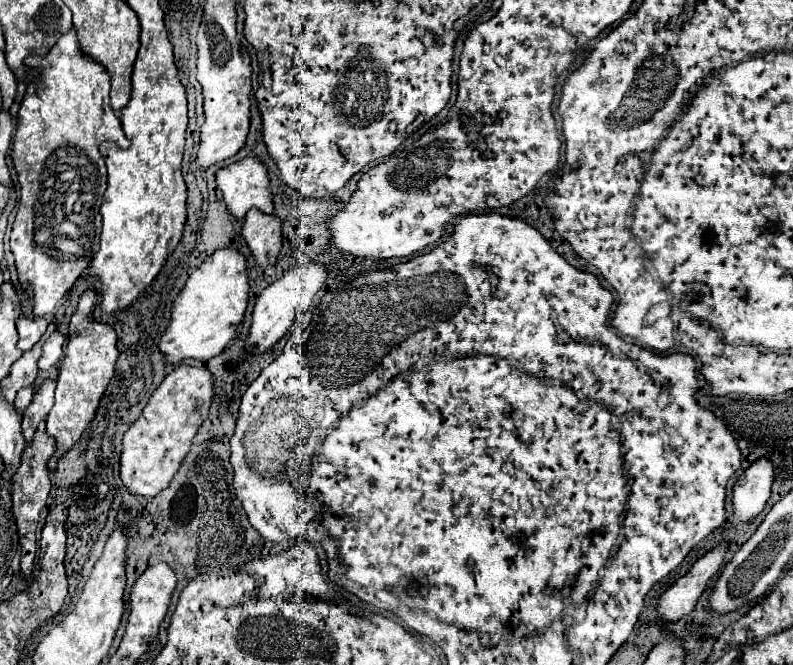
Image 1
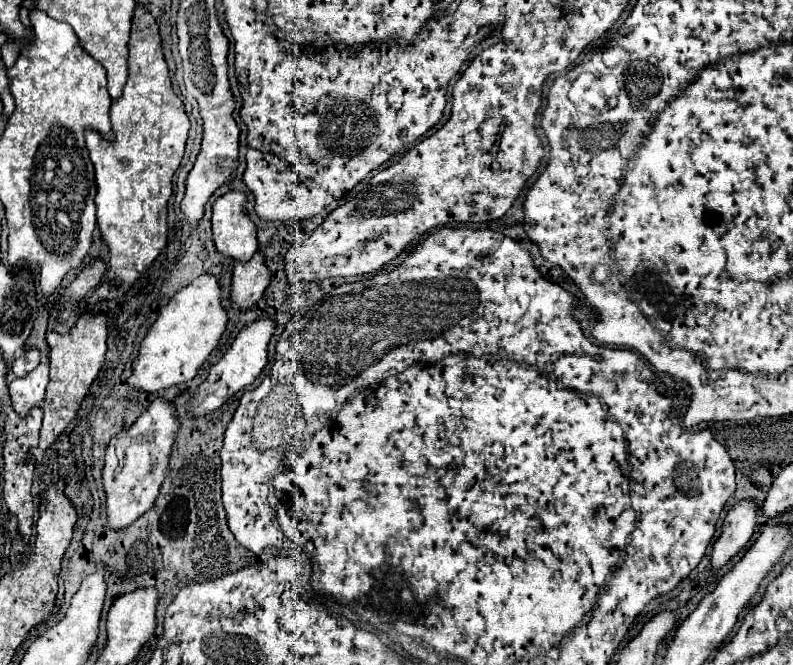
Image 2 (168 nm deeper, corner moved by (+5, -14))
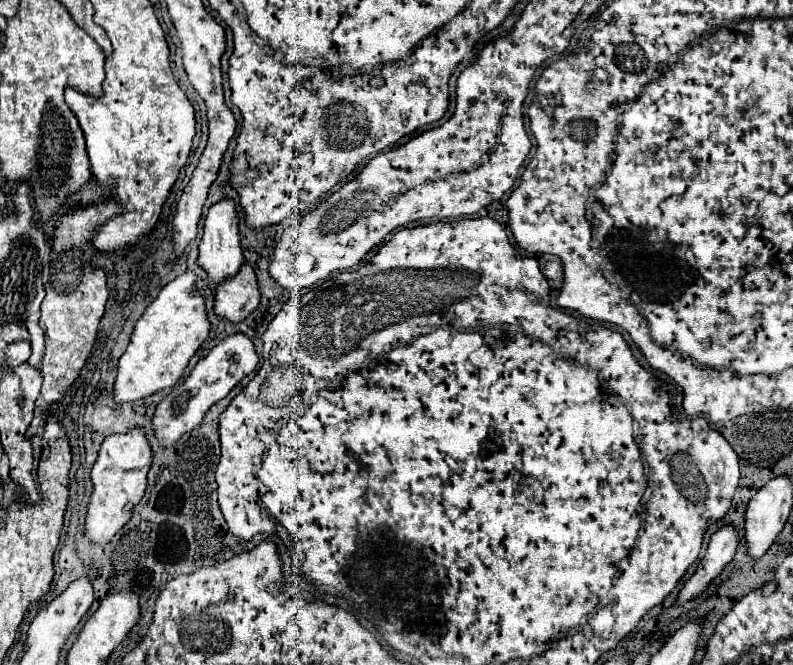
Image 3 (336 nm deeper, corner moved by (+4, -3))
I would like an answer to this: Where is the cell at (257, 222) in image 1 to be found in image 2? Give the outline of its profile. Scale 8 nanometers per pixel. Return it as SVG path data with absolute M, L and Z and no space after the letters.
M256 252L248 262L234 262L232 272L232 302L240 304L244 310L252 308L270 284L270 270L266 266L264 254Z

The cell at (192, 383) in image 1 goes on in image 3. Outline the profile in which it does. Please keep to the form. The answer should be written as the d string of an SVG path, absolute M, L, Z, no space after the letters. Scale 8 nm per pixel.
M141 429L127 435L111 435L103 441L99 457L91 467L91 499L85 517L85 539L93 545L105 545L131 519L133 507L141 501L147 487L147 471L151 467L151 447Z

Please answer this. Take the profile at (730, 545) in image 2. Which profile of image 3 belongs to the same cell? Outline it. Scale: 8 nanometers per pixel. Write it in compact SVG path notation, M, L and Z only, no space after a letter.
M723 525L709 543L707 555L703 557L703 561L697 565L697 571L693 573L693 577L687 579L687 583L683 585L683 589L677 595L677 605L683 605L687 601L693 601L697 597L701 597L709 583L721 575L721 571L725 569L725 565L733 559L735 551L739 547L739 539L737 539L737 531L731 525Z

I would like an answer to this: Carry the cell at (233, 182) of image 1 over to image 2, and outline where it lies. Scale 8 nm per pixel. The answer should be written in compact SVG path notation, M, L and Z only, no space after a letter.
M230 190L216 198L212 214L212 238L216 250L234 260L250 260L258 250L256 226L246 214L246 194L240 190Z

